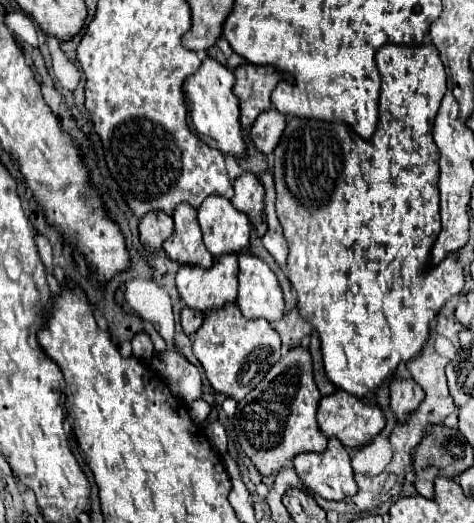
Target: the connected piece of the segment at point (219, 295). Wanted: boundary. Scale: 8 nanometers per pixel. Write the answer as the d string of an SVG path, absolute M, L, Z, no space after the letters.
M237 253L215 257L209 269L203 269L199 265L181 265L177 271L177 291L187 307L199 311L219 309L225 303L233 303L237 297L237 269Z

